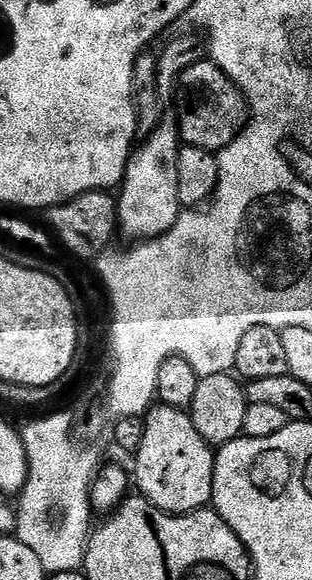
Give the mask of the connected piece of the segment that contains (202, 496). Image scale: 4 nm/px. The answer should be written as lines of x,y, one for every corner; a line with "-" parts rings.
152,405
143,424
145,440
133,455
133,486
148,502
166,514
191,514
212,505
215,496
216,451
193,428
193,420
186,410

